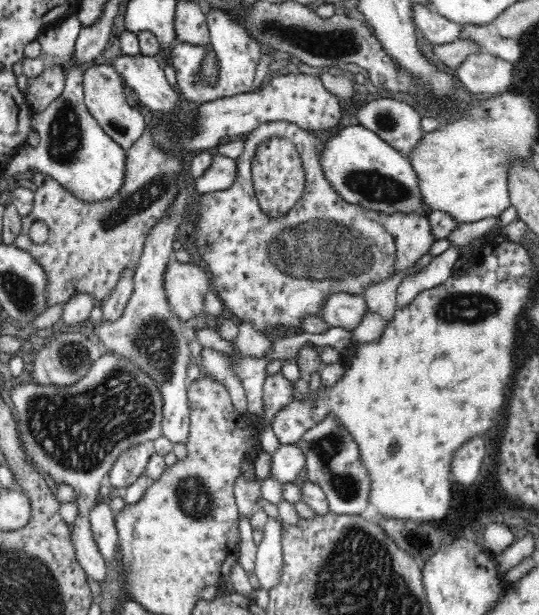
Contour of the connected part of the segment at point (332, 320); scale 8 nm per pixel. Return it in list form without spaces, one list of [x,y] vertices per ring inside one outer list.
[[[336,292],[327,298],[317,317],[327,326],[341,326],[352,331],[359,326],[367,310],[370,308],[362,295]]]

